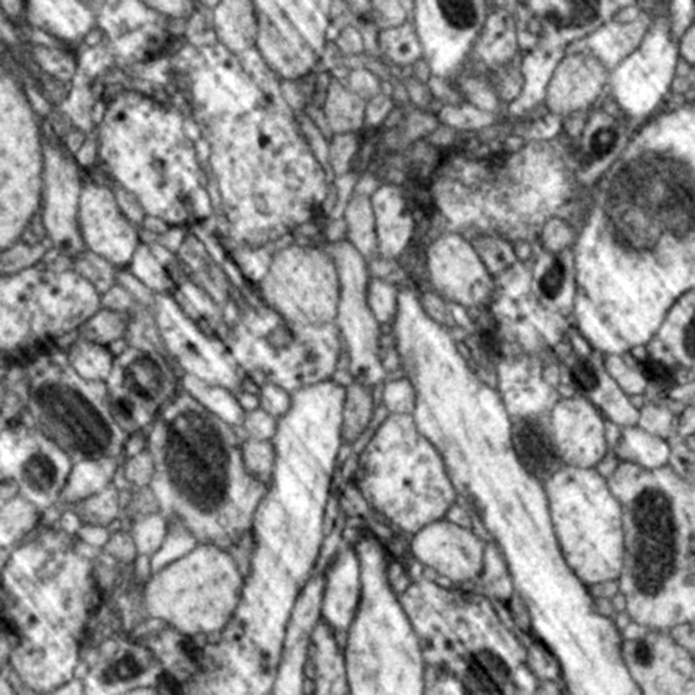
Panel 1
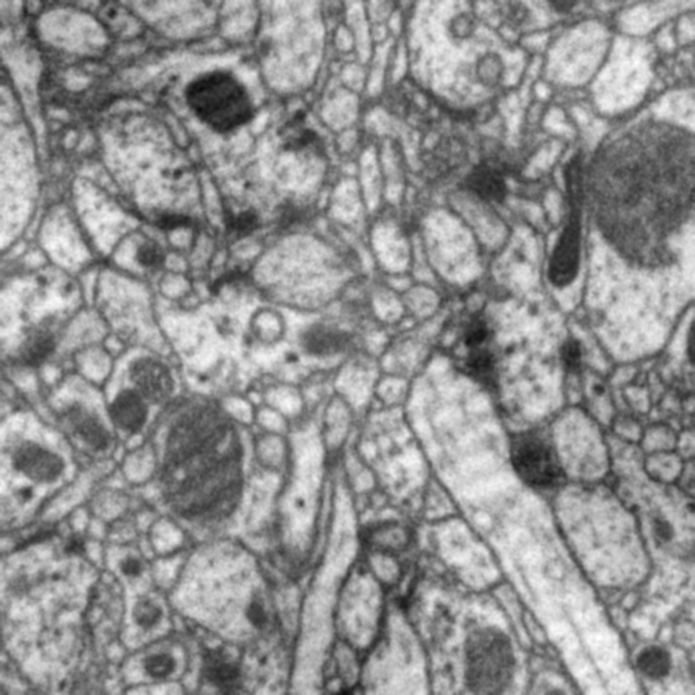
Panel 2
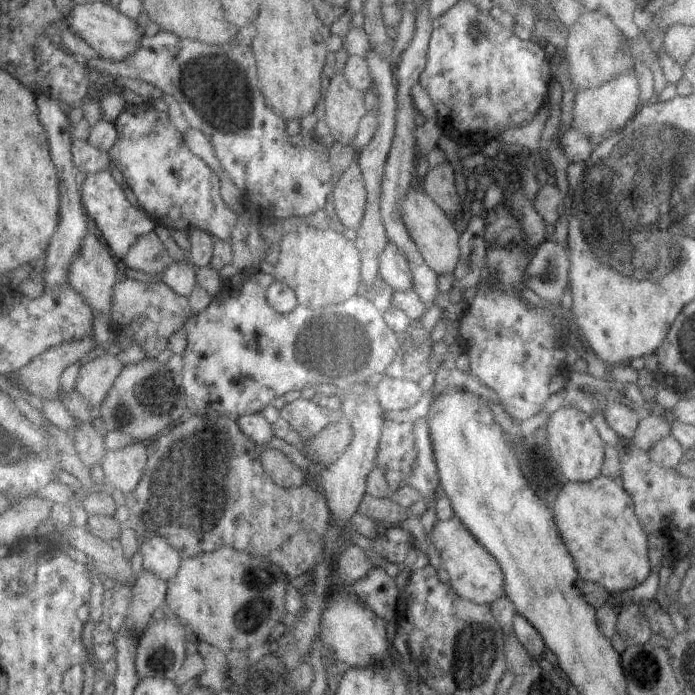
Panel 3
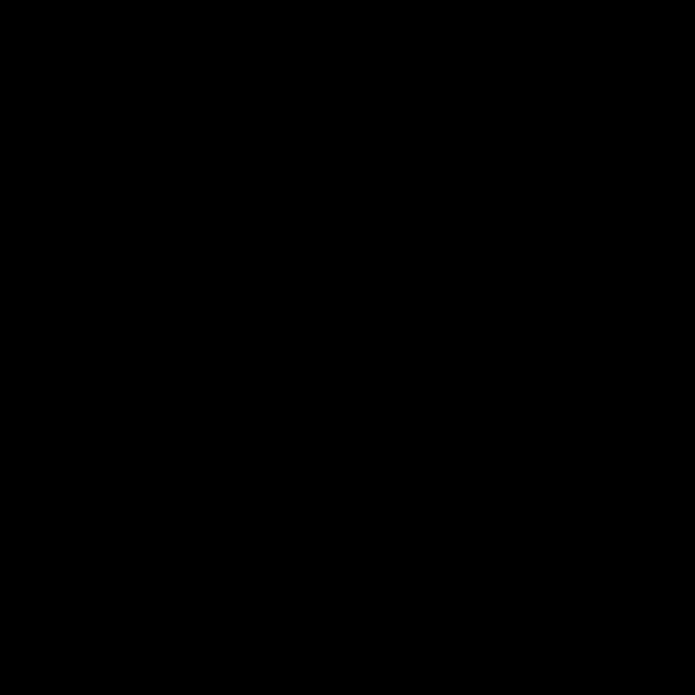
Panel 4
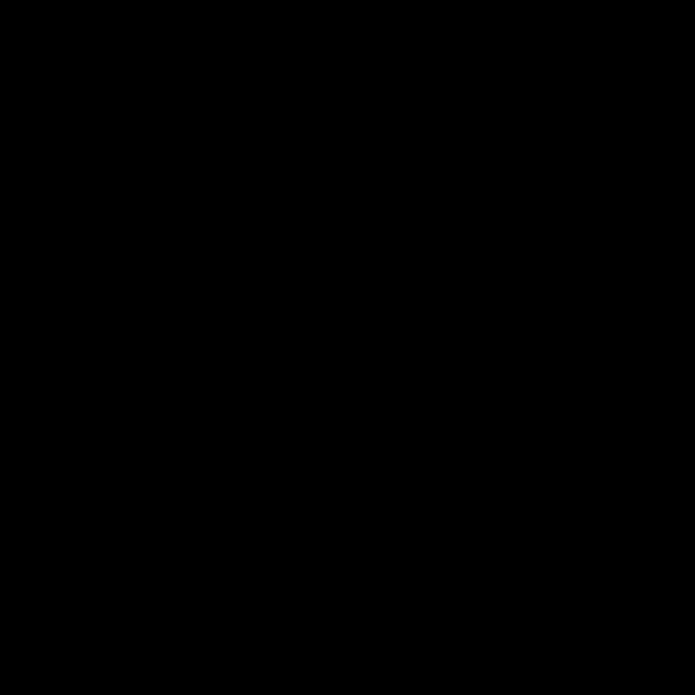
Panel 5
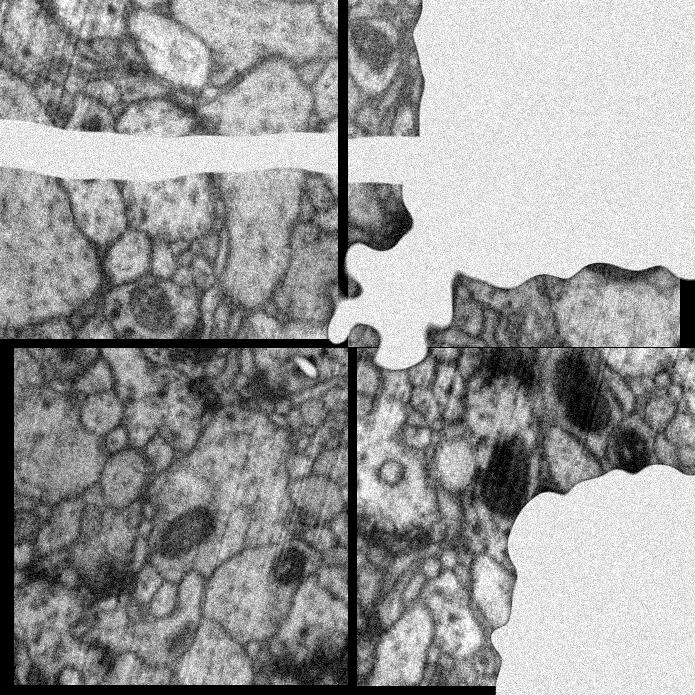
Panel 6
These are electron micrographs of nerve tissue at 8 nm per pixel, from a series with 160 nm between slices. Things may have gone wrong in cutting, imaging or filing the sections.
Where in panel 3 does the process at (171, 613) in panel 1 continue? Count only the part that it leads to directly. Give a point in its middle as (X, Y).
(231, 601)

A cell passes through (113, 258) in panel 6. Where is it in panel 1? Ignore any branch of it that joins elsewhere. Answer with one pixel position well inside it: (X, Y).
(159, 270)

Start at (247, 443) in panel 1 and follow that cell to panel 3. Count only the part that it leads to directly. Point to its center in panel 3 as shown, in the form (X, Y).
(282, 472)

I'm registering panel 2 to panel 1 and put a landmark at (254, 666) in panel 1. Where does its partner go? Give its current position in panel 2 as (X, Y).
(274, 666)

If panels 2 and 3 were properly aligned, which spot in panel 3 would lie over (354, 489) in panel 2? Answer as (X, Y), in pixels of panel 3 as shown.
(355, 498)

